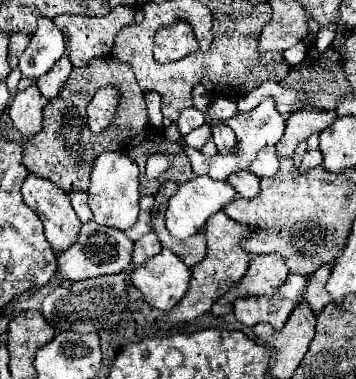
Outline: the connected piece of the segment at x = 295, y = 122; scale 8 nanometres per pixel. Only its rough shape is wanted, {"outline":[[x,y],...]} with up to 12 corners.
{"outline":[[301,109],[286,120],[281,157],[337,119],[335,111]]}

